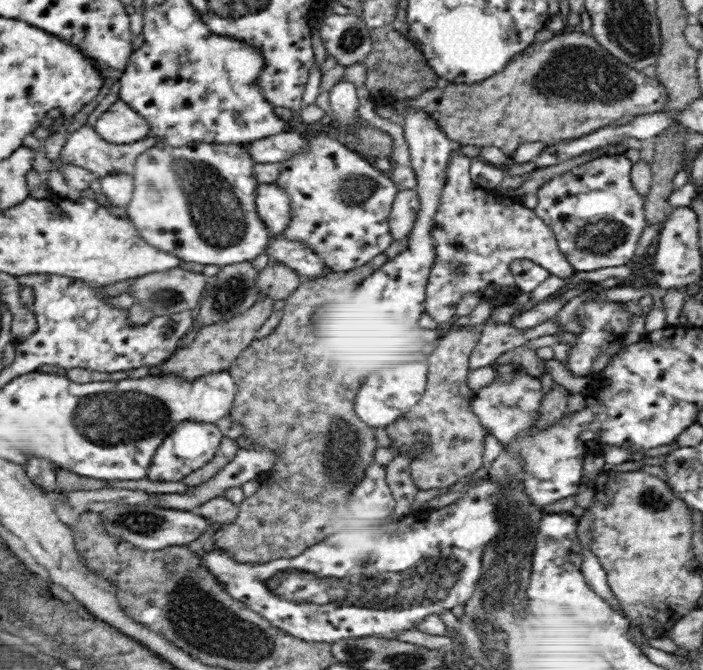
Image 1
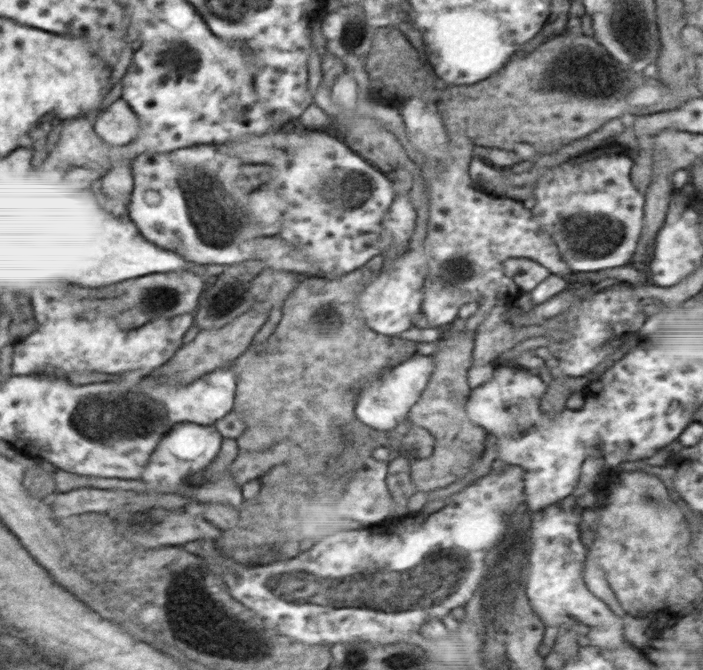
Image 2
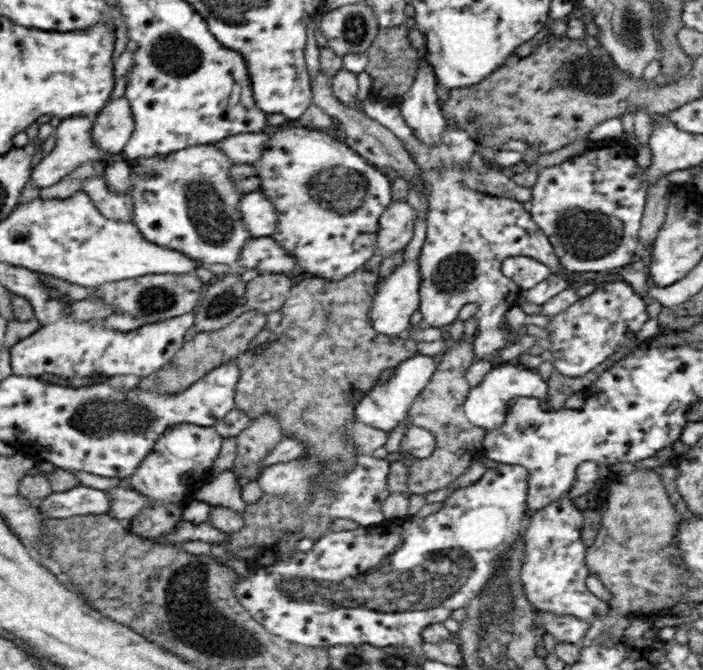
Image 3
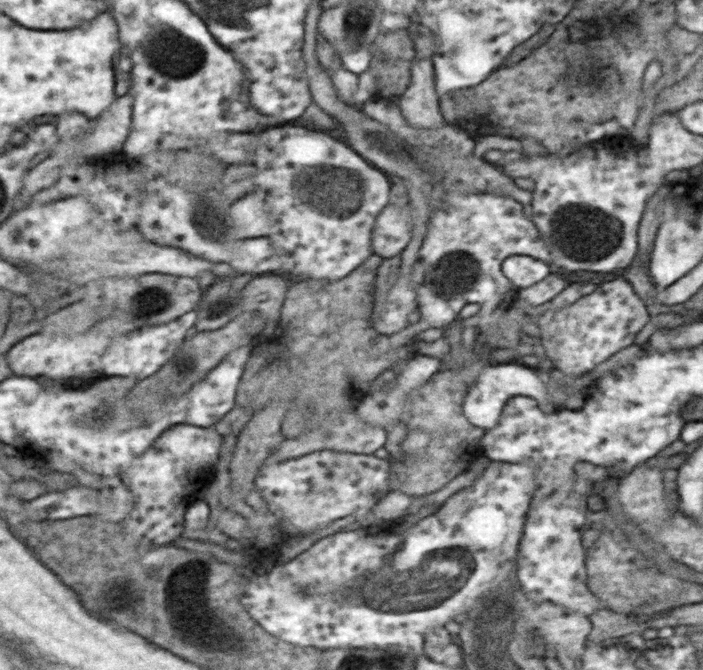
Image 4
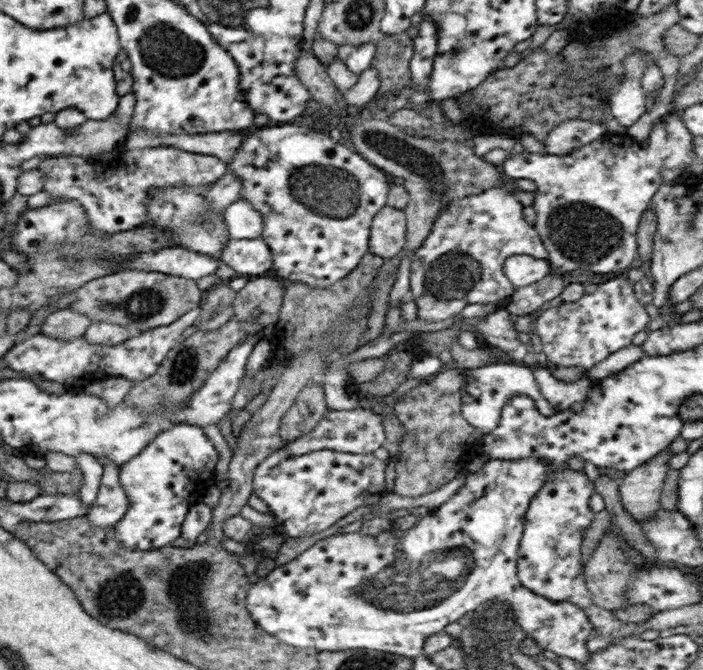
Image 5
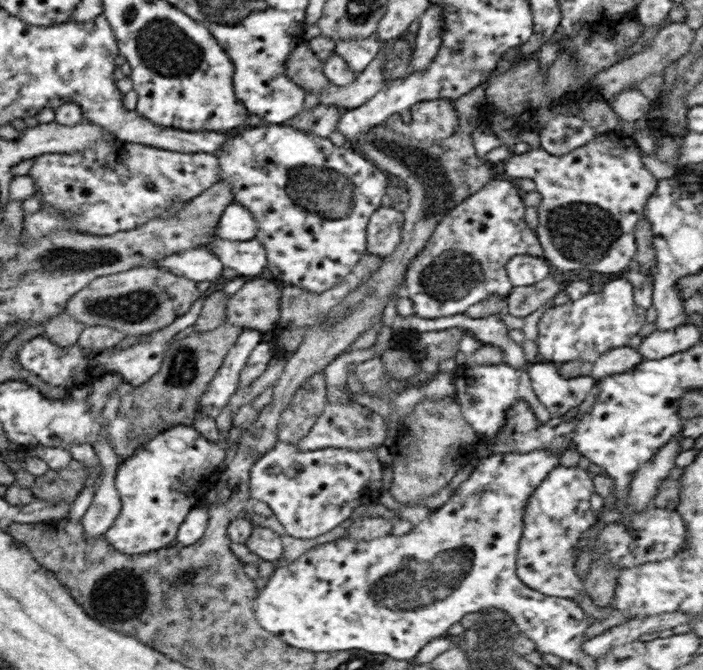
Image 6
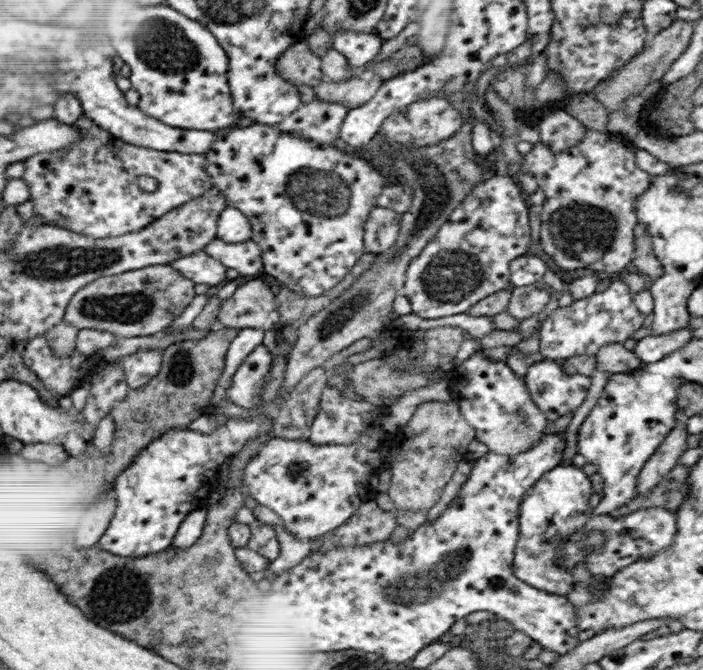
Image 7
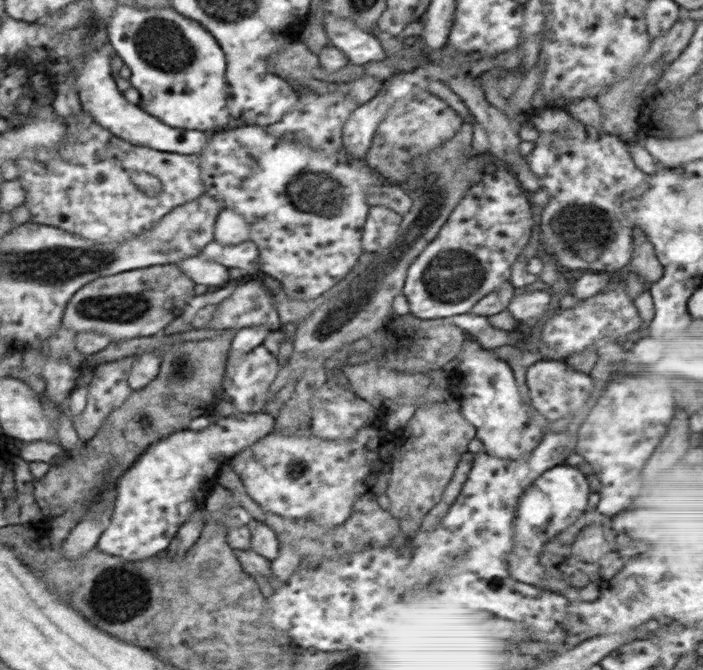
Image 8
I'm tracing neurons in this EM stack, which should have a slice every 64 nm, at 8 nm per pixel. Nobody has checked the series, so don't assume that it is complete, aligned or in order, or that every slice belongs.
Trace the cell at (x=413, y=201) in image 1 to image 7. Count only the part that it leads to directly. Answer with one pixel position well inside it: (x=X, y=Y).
(x=381, y=231)

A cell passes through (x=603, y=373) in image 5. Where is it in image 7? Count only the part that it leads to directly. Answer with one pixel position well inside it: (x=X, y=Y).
(x=612, y=358)

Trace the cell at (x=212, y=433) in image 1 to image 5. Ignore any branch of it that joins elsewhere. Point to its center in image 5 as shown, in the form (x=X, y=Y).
(x=176, y=470)

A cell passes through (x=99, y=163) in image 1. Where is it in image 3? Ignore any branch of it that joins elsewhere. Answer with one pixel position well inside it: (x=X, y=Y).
(x=75, y=145)

